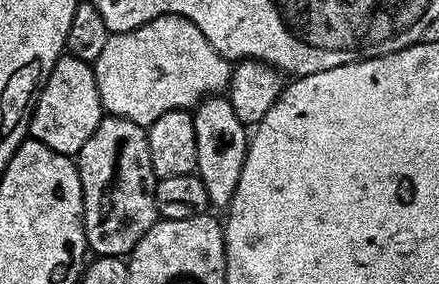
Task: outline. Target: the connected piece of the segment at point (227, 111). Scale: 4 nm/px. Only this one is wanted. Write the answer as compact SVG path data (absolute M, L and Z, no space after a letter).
M224 94L210 95L201 100L191 111L195 125L196 174L207 185L207 197L214 208L228 208L235 197L235 185L239 185L239 173L243 173L243 161L247 161L250 132L247 124L239 121L231 101Z

